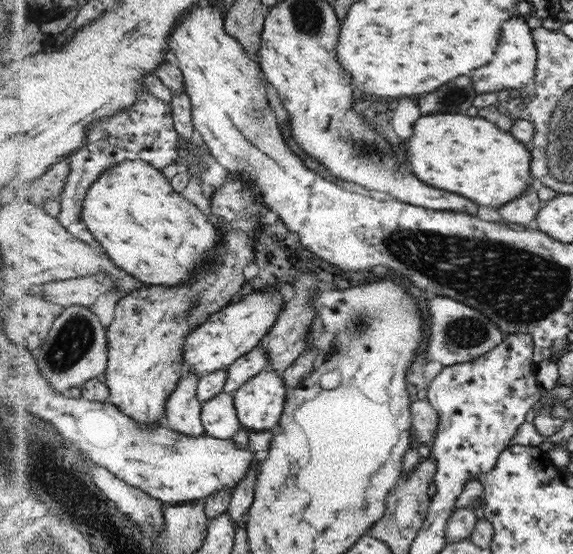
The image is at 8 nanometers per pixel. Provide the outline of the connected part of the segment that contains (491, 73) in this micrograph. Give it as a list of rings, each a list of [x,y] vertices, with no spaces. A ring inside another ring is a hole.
[[[522,16],[512,18],[512,20],[508,20],[508,24],[504,24],[495,56],[487,65],[476,69],[474,71],[476,74],[471,73],[472,86],[477,95],[484,94],[484,92],[502,92],[506,88],[510,88],[514,95],[517,95],[532,87],[535,68],[538,64],[538,50],[534,48],[535,40],[532,40],[532,35],[527,21]]]

